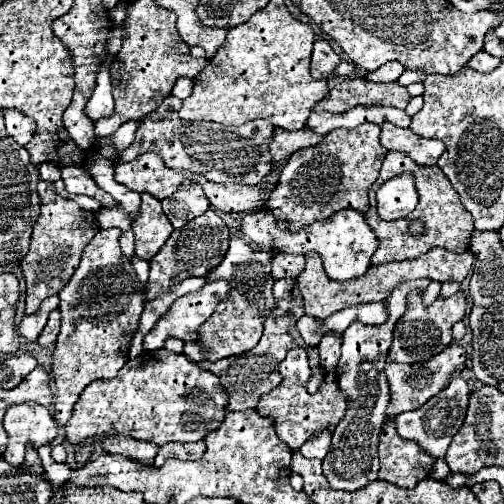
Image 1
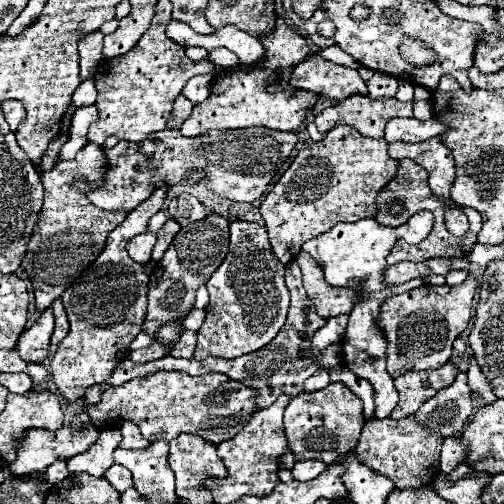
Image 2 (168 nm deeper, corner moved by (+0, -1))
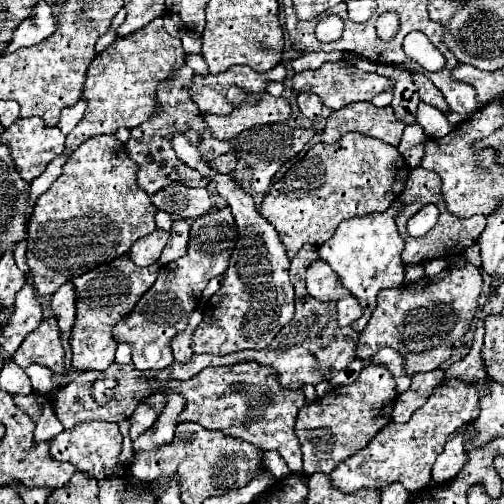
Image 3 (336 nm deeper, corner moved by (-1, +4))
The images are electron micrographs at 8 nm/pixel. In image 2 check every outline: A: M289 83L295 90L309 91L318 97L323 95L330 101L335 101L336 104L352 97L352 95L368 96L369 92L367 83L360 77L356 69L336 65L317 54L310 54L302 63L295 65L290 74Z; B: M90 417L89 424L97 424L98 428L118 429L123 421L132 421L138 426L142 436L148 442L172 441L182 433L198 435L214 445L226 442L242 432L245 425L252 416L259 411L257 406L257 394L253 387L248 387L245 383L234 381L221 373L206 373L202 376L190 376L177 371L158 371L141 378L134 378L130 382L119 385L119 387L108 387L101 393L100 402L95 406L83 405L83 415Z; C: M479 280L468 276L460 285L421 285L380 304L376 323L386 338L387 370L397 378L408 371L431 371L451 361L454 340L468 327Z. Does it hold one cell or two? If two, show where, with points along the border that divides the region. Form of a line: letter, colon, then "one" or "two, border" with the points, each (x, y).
A: one
B: one
C: one

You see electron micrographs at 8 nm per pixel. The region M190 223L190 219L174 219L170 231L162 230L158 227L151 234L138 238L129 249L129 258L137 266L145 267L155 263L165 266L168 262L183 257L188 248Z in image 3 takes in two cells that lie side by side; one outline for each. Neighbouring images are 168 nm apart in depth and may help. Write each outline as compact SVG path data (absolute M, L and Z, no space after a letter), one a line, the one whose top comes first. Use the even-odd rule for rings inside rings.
M174 219L169 231L167 245L163 247L158 258L160 266L165 266L168 262L183 257L186 253L189 243L190 223L190 219Z
M159 227L147 236L138 238L129 249L129 258L137 266L145 267L158 263L158 258L162 253L163 247L167 245L169 231Z

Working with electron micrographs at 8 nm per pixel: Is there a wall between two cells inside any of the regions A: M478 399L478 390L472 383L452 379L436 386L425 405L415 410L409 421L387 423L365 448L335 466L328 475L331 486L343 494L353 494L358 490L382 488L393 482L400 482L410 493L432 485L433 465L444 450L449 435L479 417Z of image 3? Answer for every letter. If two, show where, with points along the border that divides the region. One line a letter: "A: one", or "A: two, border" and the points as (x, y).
A: one

